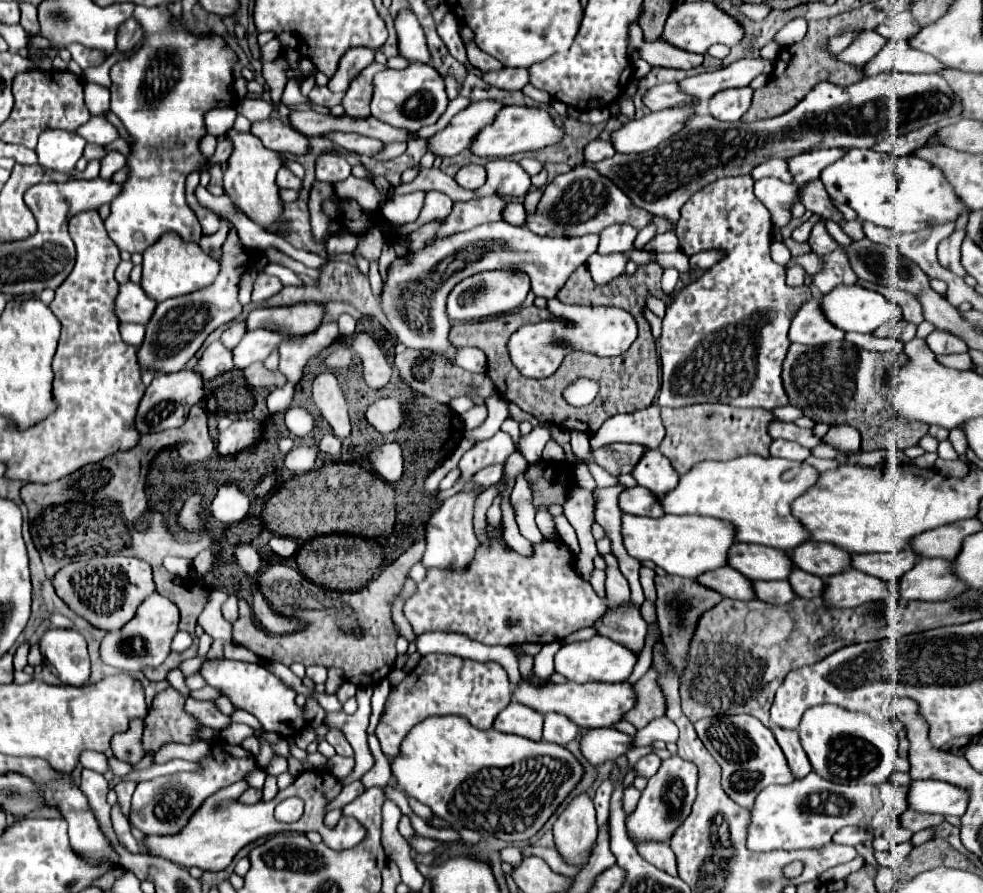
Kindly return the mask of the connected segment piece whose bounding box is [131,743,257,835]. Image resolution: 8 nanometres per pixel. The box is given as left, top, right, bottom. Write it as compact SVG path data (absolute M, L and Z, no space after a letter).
M217 743L211 753L201 761L201 765L201 773L175 773L169 777L141 781L133 793L131 823L139 827L145 835L175 835L187 825L191 815L203 805L209 795L213 795L221 787L241 781L245 773L257 767L257 761L249 751L237 745Z

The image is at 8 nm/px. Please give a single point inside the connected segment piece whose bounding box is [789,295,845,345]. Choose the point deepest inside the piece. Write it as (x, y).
(810, 326)

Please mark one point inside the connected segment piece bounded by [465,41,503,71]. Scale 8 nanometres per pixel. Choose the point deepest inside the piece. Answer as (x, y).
(479, 60)

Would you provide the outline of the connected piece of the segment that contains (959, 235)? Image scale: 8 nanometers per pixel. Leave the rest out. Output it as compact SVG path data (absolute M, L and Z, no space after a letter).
M957 229L947 239L943 239L937 247L939 263L945 269L949 269L949 271L953 271L955 275L961 275L961 277L965 275L965 269L961 267L961 261L959 261L959 247L961 247L963 237L965 237L965 229Z

